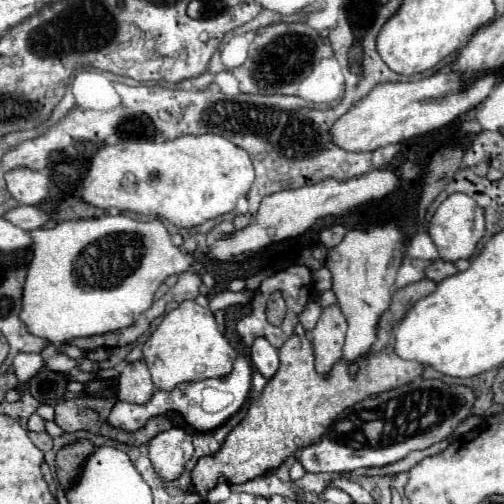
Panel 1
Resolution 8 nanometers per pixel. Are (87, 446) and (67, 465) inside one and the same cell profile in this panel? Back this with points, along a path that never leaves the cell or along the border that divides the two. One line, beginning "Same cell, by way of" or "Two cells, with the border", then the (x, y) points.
Same cell, by way of (68, 457)

